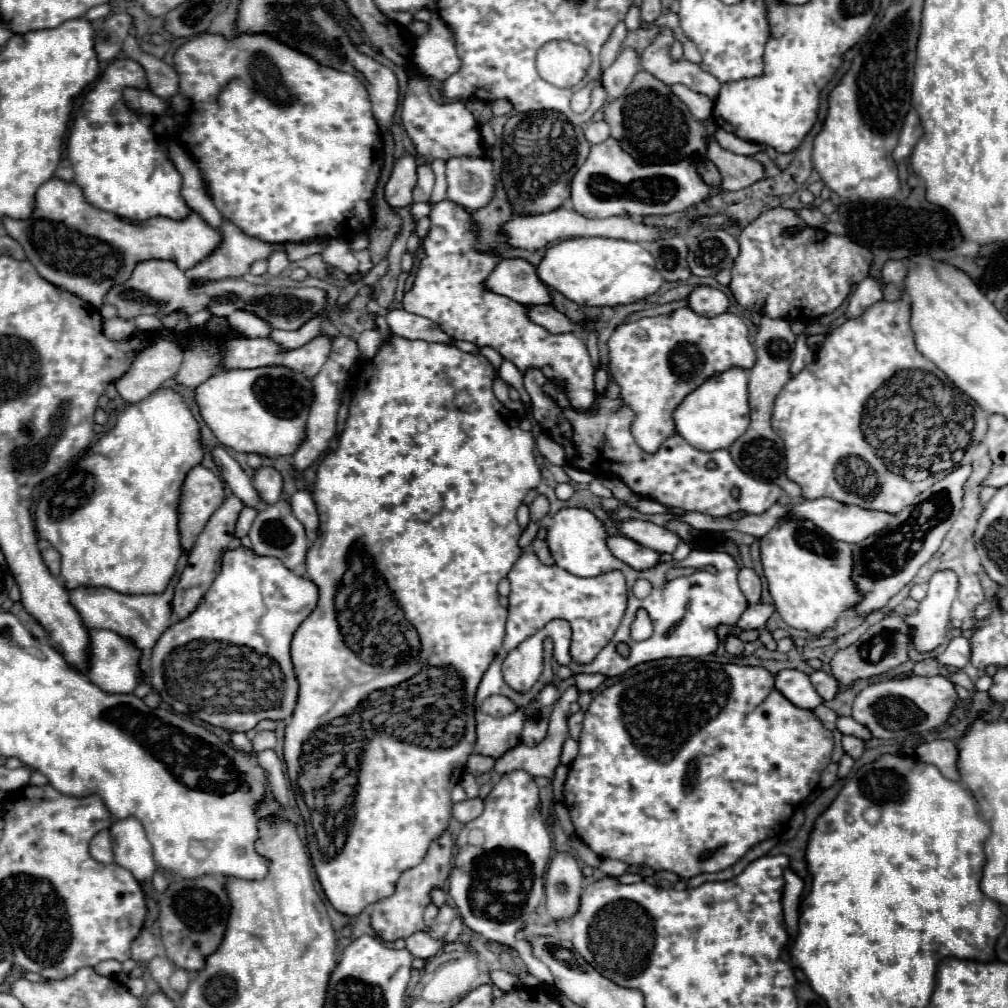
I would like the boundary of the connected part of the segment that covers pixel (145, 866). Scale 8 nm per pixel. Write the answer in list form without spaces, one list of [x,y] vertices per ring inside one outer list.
[[[119,819],[111,825],[115,863],[129,869],[139,881],[149,879],[157,869],[151,843],[145,837],[145,829],[137,819]]]

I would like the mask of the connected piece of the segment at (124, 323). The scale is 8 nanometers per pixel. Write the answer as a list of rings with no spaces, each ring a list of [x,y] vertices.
[[[115,317],[115,319],[109,319],[103,323],[103,331],[109,339],[125,339],[125,337],[131,337],[137,331],[137,327],[135,327],[135,323],[129,323],[127,319]]]

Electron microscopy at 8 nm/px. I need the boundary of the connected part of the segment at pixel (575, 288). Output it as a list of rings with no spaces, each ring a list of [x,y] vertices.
[[[575,237],[551,245],[537,265],[537,277],[567,299],[589,307],[617,307],[653,295],[663,279],[641,243],[609,237]]]

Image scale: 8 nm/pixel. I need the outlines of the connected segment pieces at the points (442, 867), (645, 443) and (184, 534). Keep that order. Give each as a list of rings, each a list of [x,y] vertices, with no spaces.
[[[445,831],[439,839],[435,839],[431,843],[429,853],[425,855],[425,859],[417,867],[411,867],[411,869],[401,873],[395,893],[391,897],[381,899],[375,905],[371,905],[371,927],[385,943],[393,943],[397,939],[407,939],[409,935],[425,929],[423,911],[431,903],[429,901],[429,891],[433,887],[445,887],[447,885],[447,877],[451,873],[453,845],[455,843],[453,843],[453,837],[451,837],[451,831]]]
[[[689,307],[677,309],[671,315],[659,315],[659,317],[643,317],[639,321],[623,323],[619,325],[613,335],[609,337],[609,369],[613,379],[621,387],[621,399],[635,411],[635,421],[631,425],[631,433],[637,441],[637,445],[643,451],[657,451],[657,447],[675,433],[673,423],[673,407],[681,403],[681,399],[693,391],[693,387],[699,387],[709,375],[725,371],[725,367],[743,367],[749,369],[755,363],[755,351],[749,345],[747,337],[747,325],[741,321],[739,315],[733,313],[721,313],[717,317],[701,317],[693,313]]]
[[[195,465],[187,473],[179,497],[179,535],[187,551],[193,547],[209,517],[221,507],[223,499],[223,483],[211,469]]]

